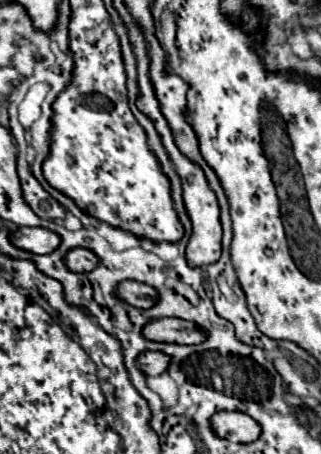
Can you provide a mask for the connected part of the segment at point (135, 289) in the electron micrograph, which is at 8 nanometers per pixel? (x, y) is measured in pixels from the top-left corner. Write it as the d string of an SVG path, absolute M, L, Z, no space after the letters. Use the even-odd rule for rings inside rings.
M134 280L120 282L116 286L114 294L122 302L126 302L126 304L130 304L134 308L142 308L142 310L152 308L156 304L156 300L158 300L158 292L154 288L150 288L148 284L142 284L142 282L134 282Z

